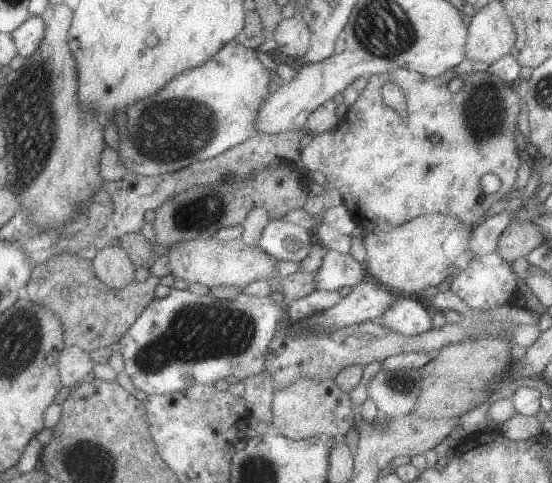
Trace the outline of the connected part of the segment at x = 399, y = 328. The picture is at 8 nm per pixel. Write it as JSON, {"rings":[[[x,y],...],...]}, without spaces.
{"rings":[[[403,297],[378,321],[390,330],[409,337],[435,329],[433,314],[421,297]]]}

